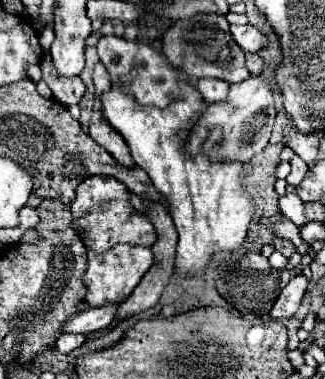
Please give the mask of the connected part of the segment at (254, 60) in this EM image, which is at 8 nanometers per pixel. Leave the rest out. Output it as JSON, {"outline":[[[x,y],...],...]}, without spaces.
{"outline":[[[245,55],[245,65],[247,65],[247,71],[253,75],[261,75],[261,69],[263,69],[263,59],[259,55]]]}

